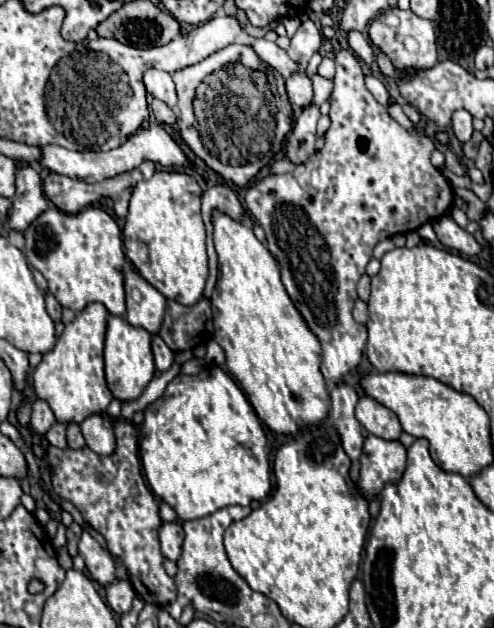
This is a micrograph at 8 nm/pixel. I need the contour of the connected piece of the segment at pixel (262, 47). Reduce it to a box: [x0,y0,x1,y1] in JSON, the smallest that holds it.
[252,38,298,78]

